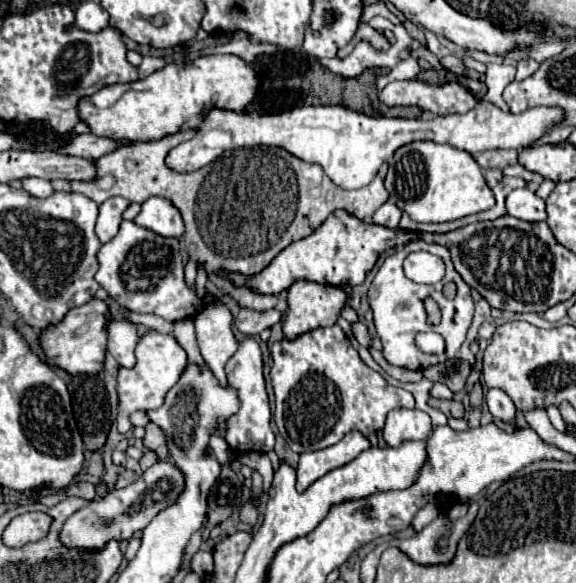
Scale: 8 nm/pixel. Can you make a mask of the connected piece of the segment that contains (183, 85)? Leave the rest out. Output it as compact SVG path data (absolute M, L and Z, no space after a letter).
M200 56L184 64L170 62L164 68L156 70L144 80L136 80L130 84L112 84L104 86L104 90L98 90L96 94L80 100L80 118L90 126L90 132L104 138L120 138L128 142L150 142L160 140L164 136L176 134L180 130L198 128L210 110L232 110L242 112L246 104L252 102L256 94L256 72L250 64L246 64L238 56Z

